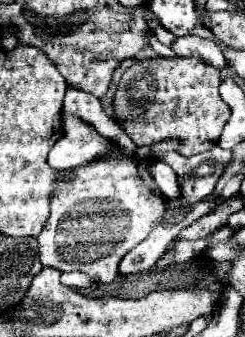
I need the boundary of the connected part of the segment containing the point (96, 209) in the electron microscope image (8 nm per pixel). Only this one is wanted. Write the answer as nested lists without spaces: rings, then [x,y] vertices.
[[[164,138],[164,140],[148,146],[150,150],[154,150],[152,156],[140,156],[136,152],[138,150],[136,146],[124,148],[112,140],[108,154],[94,158],[94,160],[86,162],[84,166],[62,172],[62,176],[54,182],[54,190],[50,196],[50,216],[44,224],[44,230],[38,236],[42,266],[52,266],[62,272],[80,270],[80,272],[86,272],[96,282],[110,284],[120,274],[118,272],[120,260],[134,246],[138,246],[156,228],[156,224],[164,218],[168,200],[160,192],[154,176],[150,174],[152,164],[158,160],[160,152],[178,152],[182,146],[184,146],[184,140],[180,140],[180,138]]]

